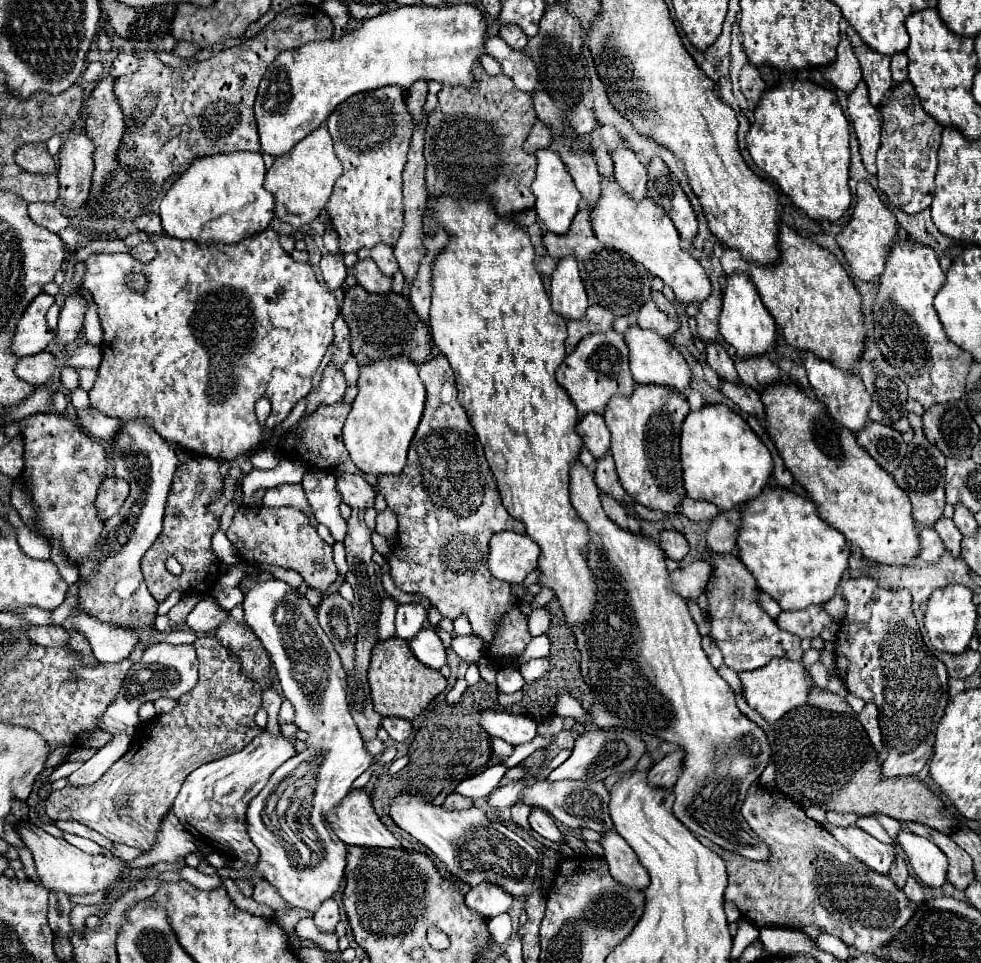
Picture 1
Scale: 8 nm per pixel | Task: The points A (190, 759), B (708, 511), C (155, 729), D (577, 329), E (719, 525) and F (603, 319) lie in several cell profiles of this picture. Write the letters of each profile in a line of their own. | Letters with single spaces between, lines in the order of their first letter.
A C
B
D F
E

